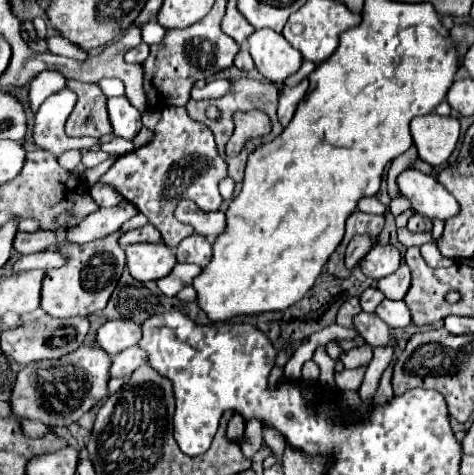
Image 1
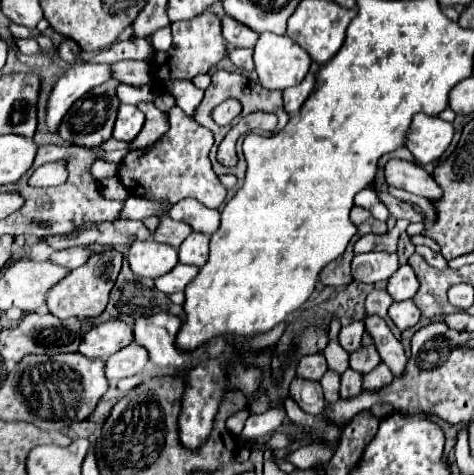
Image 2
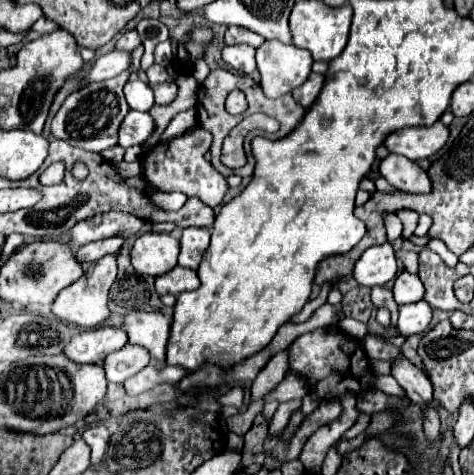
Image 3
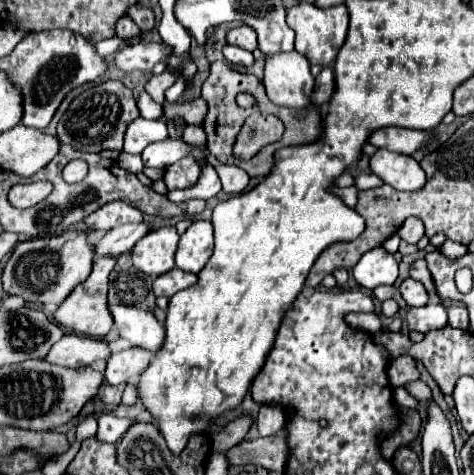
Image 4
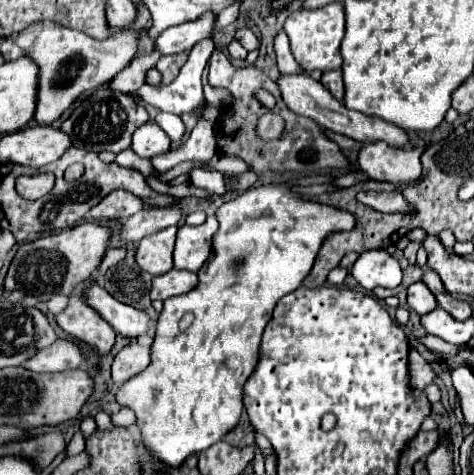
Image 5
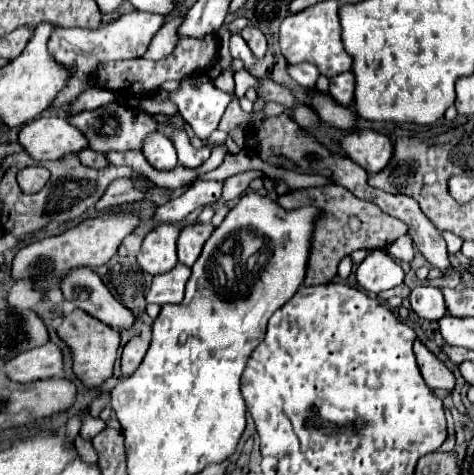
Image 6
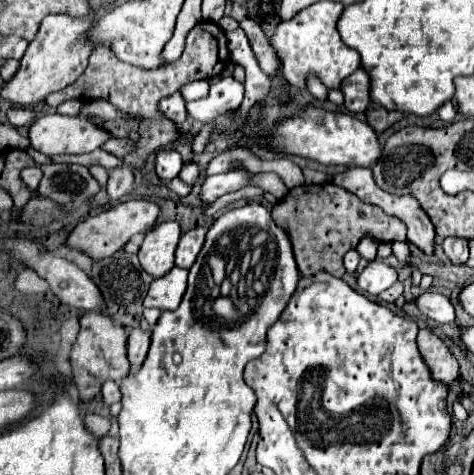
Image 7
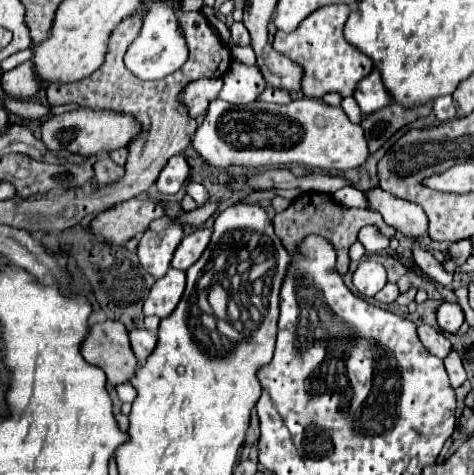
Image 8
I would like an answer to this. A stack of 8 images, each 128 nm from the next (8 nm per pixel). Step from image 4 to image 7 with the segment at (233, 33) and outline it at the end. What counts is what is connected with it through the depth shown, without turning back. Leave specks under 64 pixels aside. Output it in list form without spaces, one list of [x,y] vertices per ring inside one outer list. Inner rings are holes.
[[[242,20],[240,26],[244,28],[248,40],[250,40],[250,46],[254,50],[254,56],[258,60],[258,66],[262,68],[262,72],[266,72],[268,76],[278,76],[280,72],[280,60],[274,52],[274,48],[270,46],[264,30],[260,28],[260,24],[256,24],[254,20]]]

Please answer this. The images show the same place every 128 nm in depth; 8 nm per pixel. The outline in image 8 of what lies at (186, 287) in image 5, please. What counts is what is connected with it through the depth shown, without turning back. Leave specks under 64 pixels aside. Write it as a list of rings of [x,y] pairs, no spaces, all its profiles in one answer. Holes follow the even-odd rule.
[[[170,268],[168,274],[154,282],[148,298],[144,300],[144,316],[166,318],[180,302],[186,286],[186,274]]]

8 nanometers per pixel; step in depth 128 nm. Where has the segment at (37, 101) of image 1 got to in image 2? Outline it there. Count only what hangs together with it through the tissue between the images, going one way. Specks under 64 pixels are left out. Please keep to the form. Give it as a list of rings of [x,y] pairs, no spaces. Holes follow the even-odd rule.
[[[34,38],[16,39],[20,52],[27,55],[35,55],[40,53],[40,48]]]

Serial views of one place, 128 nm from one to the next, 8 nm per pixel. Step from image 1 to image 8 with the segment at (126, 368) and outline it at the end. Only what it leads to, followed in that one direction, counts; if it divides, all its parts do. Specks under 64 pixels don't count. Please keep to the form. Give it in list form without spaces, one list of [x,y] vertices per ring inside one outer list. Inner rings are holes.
[[[132,330],[130,332],[130,342],[132,342],[132,350],[138,358],[140,364],[146,362],[146,358],[152,354],[152,350],[158,344],[158,336],[148,332],[148,330]]]

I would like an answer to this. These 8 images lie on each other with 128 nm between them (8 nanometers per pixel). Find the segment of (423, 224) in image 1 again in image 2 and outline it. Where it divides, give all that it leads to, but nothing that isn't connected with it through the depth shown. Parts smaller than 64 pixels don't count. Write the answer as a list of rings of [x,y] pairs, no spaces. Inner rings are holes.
[[[372,184],[372,188],[374,188],[374,192],[378,194],[378,198],[388,206],[390,214],[392,214],[396,220],[398,220],[398,218],[406,218],[408,222],[420,222],[420,220],[422,220],[422,216],[412,208],[412,204],[402,202],[402,200],[398,200],[398,198],[390,196],[388,192],[380,192],[380,190],[376,190],[374,184]]]

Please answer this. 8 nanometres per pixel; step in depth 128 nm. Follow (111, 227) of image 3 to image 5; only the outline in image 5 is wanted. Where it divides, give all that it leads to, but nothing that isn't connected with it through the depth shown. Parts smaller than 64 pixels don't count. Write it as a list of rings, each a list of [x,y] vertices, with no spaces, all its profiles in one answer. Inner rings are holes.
[[[116,190],[110,192],[100,204],[90,210],[90,216],[96,220],[114,220],[114,218],[128,218],[144,208],[144,202],[130,192]]]

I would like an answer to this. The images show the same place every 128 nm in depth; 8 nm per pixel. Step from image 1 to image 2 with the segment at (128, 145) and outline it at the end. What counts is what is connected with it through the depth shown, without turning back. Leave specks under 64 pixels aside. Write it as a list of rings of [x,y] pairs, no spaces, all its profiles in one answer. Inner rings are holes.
[[[92,62],[72,66],[62,78],[58,78],[50,94],[48,112],[46,112],[46,122],[50,132],[58,132],[64,114],[80,96],[84,96],[94,86],[100,86],[110,78],[112,78],[110,64],[92,64]]]

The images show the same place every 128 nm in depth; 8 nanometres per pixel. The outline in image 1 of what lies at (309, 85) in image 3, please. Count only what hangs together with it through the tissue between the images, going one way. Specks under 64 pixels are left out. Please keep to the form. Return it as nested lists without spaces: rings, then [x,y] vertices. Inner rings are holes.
[[[304,78],[300,84],[296,84],[292,88],[282,90],[280,104],[278,104],[278,118],[280,118],[282,126],[286,126],[292,120],[292,116],[296,112],[296,106],[306,96],[306,92],[308,92],[308,78]]]

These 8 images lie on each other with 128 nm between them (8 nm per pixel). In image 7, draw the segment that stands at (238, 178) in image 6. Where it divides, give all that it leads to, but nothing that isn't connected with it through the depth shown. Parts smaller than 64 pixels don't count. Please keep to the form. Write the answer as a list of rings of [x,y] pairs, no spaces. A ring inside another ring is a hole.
[[[272,172],[254,176],[254,186],[264,188],[266,192],[274,194],[276,198],[284,198],[284,196],[286,196],[286,192],[288,192],[288,188],[286,188],[286,186],[284,186],[284,182],[280,180],[280,176],[276,176],[276,174],[272,174]]]

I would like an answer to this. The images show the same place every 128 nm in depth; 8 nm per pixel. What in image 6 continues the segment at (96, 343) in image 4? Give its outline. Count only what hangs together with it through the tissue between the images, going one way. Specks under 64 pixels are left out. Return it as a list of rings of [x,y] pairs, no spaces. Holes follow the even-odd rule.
[[[48,342],[44,346],[32,348],[28,352],[18,354],[16,358],[8,360],[4,364],[2,372],[12,382],[34,382],[44,378],[60,378],[64,376],[64,364],[62,364],[62,352],[54,342]]]

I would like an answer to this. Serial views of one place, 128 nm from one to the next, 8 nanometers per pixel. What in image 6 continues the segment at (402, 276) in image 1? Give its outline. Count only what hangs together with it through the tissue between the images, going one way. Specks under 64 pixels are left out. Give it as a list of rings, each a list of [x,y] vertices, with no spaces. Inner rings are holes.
[[[416,286],[410,292],[410,304],[412,310],[426,320],[440,320],[442,316],[446,316],[446,304],[444,304],[444,296],[438,288],[434,286]]]

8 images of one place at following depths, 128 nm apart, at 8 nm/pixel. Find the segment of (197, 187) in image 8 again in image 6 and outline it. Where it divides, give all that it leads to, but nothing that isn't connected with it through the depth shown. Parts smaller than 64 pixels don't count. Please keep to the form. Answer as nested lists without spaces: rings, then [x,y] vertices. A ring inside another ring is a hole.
[[[176,128],[174,130],[174,136],[172,136],[172,142],[174,142],[174,148],[178,152],[178,160],[184,168],[198,168],[202,162],[208,160],[210,156],[210,148],[208,146],[202,146],[200,150],[192,148],[190,142],[188,142],[188,136],[184,130]]]

